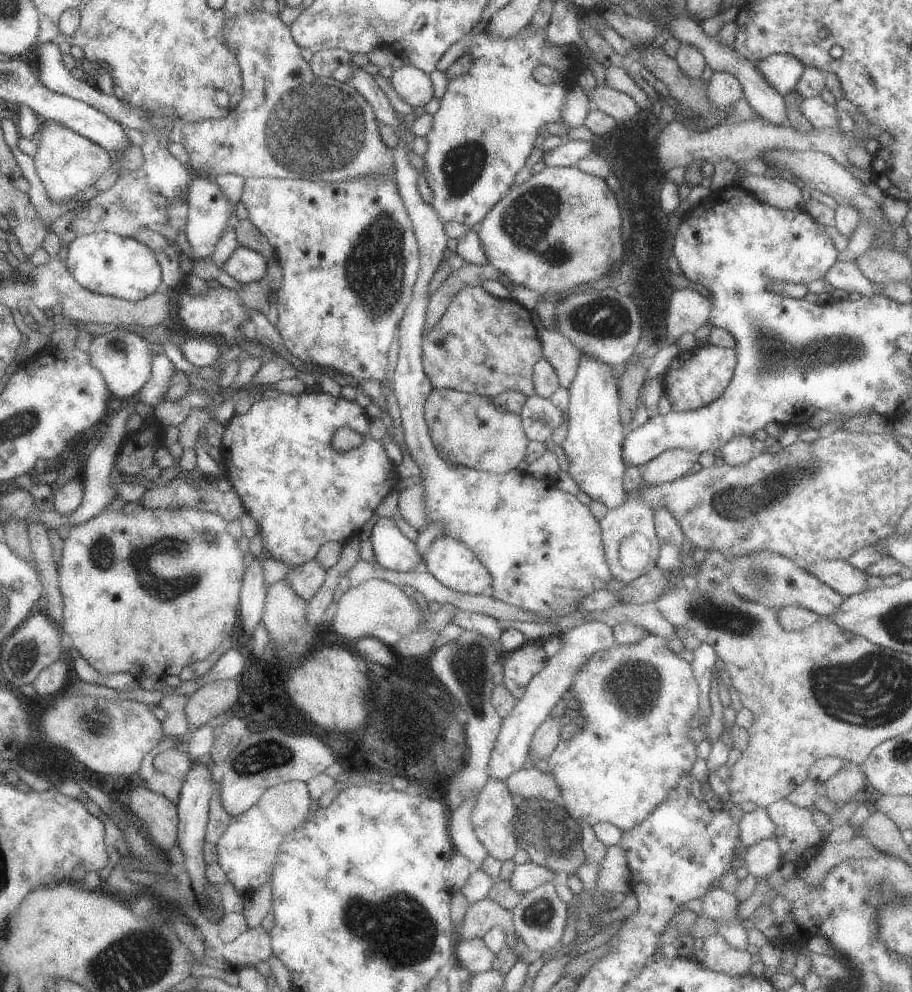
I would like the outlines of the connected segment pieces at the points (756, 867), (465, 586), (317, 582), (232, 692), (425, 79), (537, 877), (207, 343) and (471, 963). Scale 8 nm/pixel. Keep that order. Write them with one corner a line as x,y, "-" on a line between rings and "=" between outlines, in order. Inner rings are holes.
777,836
759,840
751,844
744,854
744,866
750,874
756,876
768,876
781,866
784,855
778,847
=
439,534
426,549
423,562
425,570
433,575
444,586
471,595
482,595
490,592
492,577
484,565
475,557
475,554
455,538
=
314,558
300,566
292,567
283,581
293,588
294,594
309,601
322,586
326,573
327,570
=
238,678
225,681
205,682
198,691
188,697
184,705
190,733
231,709
238,700
240,684
=
410,65
399,68
390,78
396,94
414,109
423,111
423,107
434,97
431,86
431,73
425,73
=
532,860
516,865
512,874
507,878
512,890
519,892
521,895
546,881
552,880
558,881
555,872
548,867
536,864
=
188,335
186,340
179,346
184,358
197,367
215,366
221,356
221,341
210,335
=
483,938
460,941
455,947
456,962
472,976
492,969
495,954
484,944

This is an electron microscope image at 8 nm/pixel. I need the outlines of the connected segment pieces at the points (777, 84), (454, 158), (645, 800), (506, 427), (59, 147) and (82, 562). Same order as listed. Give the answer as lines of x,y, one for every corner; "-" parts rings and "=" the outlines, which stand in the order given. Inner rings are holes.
771,54
757,61
755,67
766,79
766,83
779,95
787,95
794,90
796,83
806,68
794,55
=
526,27
514,38
489,35
485,30
475,35
472,32
467,33
439,58
437,68
446,71
464,54
468,53
474,57
469,71
449,80
445,93
439,100
440,109
433,114
432,128
425,136
427,146
422,156
422,173
432,190
431,205
444,226
449,222
460,222
470,228
476,228
492,207
508,194
515,182
516,173
525,166
526,158
534,148
538,129
546,123
561,120
567,84
582,71
582,57
579,52
576,44
548,46
545,30
533,33
-
538,65
555,68
560,74
560,80
552,85
536,82
532,71
=
648,633
641,641
632,645
621,645
614,642
590,655
573,676
568,692
571,694
570,698
574,698
579,702
578,711
579,715
585,720
584,725
579,733
572,734
568,731
562,736
556,750
547,758
543,767
554,777
556,786
559,786
558,801
580,826
603,822
613,824
623,831
631,829
639,822
642,822
668,796
668,793
679,783
683,776
690,774
692,764
696,762
697,745
694,740
690,739
688,732
691,729
689,722
697,709
701,691
692,672
691,664
666,645
671,640
672,638
=
433,388
424,405
424,416
437,453
446,462
454,461
464,467
479,471
502,474
516,469
524,460
529,438
522,428
519,413
509,413
496,407
490,400
476,393
465,393
456,389
=
46,120
42,123
37,137
38,151
34,154
36,173
46,190
51,202
63,208
69,207
73,199
86,188
94,186
98,180
110,169
112,156
70,128
=
140,504
130,514
119,511
104,510
85,523
74,525
68,538
64,540
62,555
57,562
59,589
63,600
62,633
70,636
72,653
82,655
92,668
98,672
130,673
140,678
142,675
154,674
158,678
168,674
179,674
193,662
208,658
220,644
238,631
239,626
239,592
245,574
244,562
247,557
238,549
237,540
226,530
228,522
216,513
207,513
193,507
179,509
151,509

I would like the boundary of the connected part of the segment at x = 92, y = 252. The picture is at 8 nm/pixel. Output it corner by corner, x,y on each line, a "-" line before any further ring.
93,233
74,238
68,244
65,260
72,278
90,292
137,301
156,292
161,286
161,270
153,251
130,237
113,233

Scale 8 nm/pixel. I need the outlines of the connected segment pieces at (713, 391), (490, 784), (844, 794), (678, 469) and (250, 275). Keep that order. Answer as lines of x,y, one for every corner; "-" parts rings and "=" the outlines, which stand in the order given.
716,345
694,346
679,353
671,361
663,375
663,392
670,403
671,410
677,413
693,411
714,402
729,385
737,363
734,349
=
487,777
485,785
476,796
474,808
470,813
470,822
475,835
479,838
488,855
505,861
512,859
519,849
519,842
514,830
516,808
520,808
524,800
519,796
512,796
506,788
505,782
=
856,767
854,774
838,771
832,778
826,779
822,784
825,796
834,803
850,802
868,786
867,780
859,772
859,767
=
686,449
665,450
642,466
642,484
661,485
690,472
700,455
=
239,246
223,264
222,271
245,285
260,280
266,272
267,264
268,260
262,253

